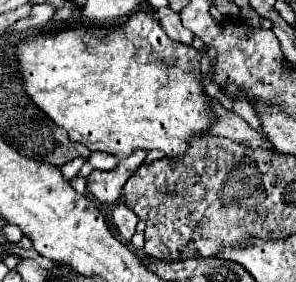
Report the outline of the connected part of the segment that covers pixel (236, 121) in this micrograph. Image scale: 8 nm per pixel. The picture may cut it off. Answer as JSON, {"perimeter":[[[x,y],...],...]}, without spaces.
{"perimeter":[[[213,98],[213,104],[217,106],[217,126],[213,126],[213,130],[209,130],[211,136],[225,136],[225,138],[231,138],[233,142],[239,142],[249,148],[275,150],[273,144],[259,130],[251,128],[241,116],[223,108],[215,98]]]}

